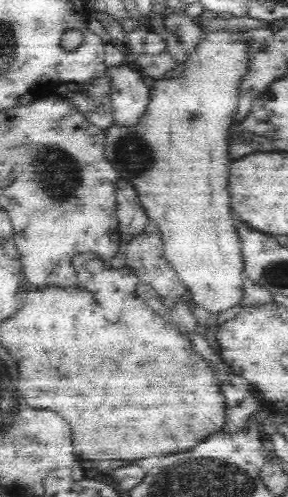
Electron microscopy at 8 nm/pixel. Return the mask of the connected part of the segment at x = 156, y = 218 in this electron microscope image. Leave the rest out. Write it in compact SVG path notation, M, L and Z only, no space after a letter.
M218 27L213 31L201 32L196 44L190 49L185 59L174 69L175 73L171 77L161 77L153 83L153 89L150 89L149 103L141 119L135 124L124 125L114 124L106 131L104 153L106 159L111 163L113 169L118 173L118 177L127 180L136 191L140 206L144 209L145 214L150 222L157 225L162 239L162 250L166 262L175 272L179 281L183 283L193 307L197 311L207 313L211 319L217 317L218 321L225 321L231 313L235 313L243 303L247 280L245 277L245 260L243 255L243 246L241 245L241 236L238 231L238 223L234 218L231 209L231 196L229 193L229 178L231 163L234 158L230 153L230 135L231 127L237 124L236 114L239 106L240 84L242 83L253 59L251 31L243 27Z

